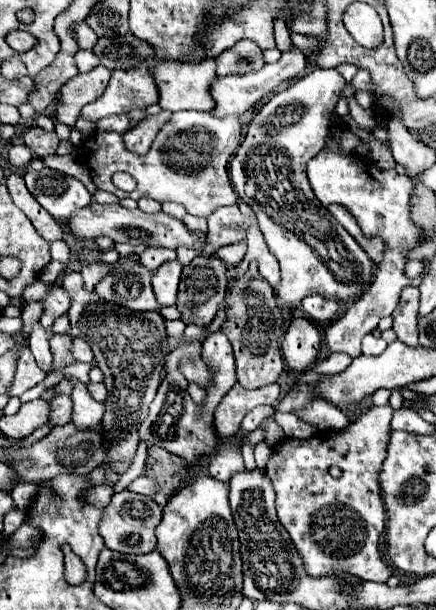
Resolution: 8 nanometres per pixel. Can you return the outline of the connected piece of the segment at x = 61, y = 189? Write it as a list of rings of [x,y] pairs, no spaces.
[[[43,168],[41,172],[27,172],[25,184],[29,192],[35,196],[35,200],[55,218],[55,220],[67,220],[77,210],[89,206],[91,194],[73,176],[61,174],[51,168]]]

